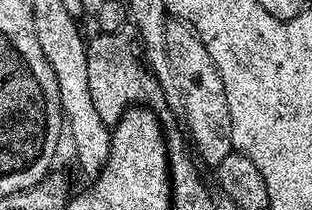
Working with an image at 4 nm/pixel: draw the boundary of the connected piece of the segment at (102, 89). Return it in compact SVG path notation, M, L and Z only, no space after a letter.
M125 24L118 28L118 32L97 33L95 37L89 37L86 42L86 80L90 84L90 100L94 100L94 108L98 111L102 124L115 128L120 123L120 94L132 94L136 101L133 103L152 110L161 120L167 119L169 97L161 90L156 78L144 64L136 27Z

